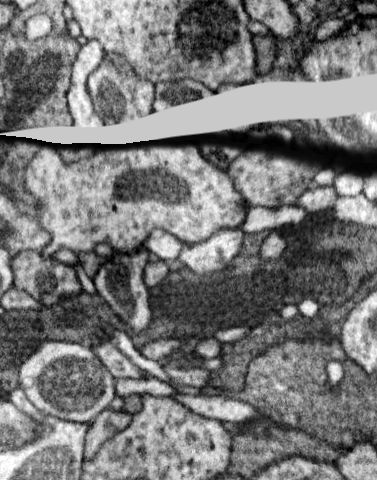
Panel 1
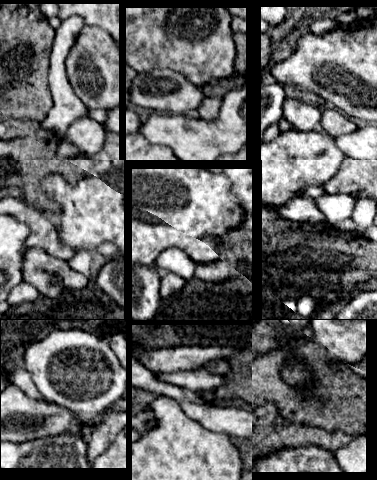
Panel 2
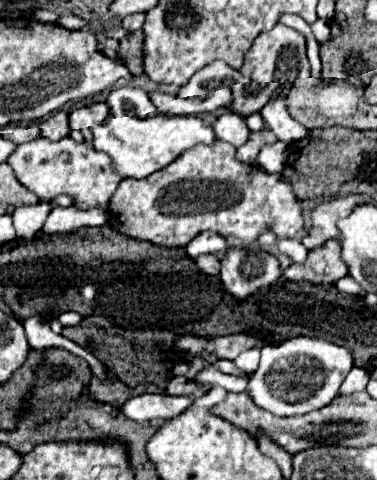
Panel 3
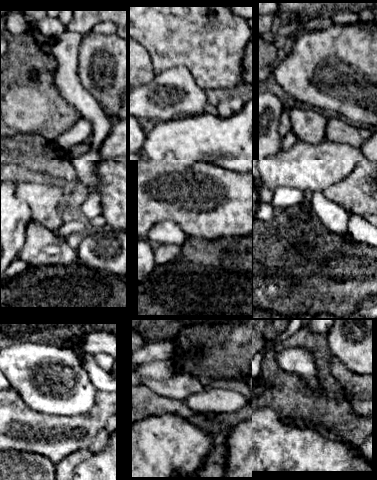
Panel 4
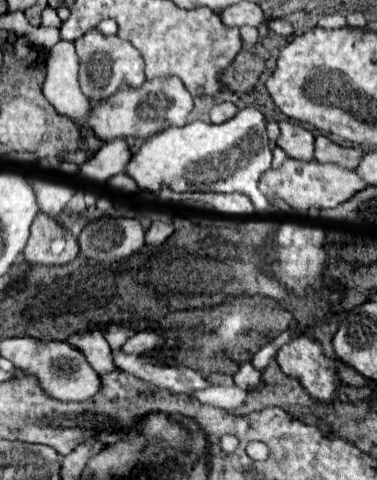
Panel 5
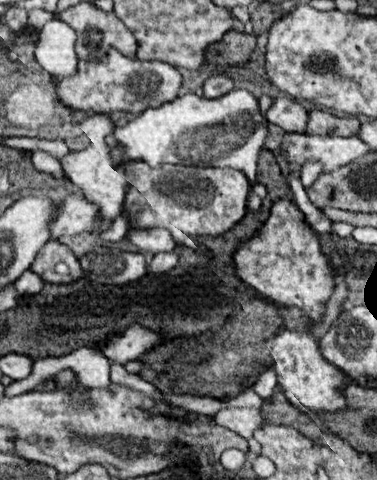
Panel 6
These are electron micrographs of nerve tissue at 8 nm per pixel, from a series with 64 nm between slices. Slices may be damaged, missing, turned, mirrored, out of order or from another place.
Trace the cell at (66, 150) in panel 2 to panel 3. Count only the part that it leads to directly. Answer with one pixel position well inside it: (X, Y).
(272, 159)

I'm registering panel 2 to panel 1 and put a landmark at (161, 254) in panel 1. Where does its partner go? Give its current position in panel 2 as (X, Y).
(176, 271)

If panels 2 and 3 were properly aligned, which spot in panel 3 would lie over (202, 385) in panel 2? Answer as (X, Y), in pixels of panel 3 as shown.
(179, 374)

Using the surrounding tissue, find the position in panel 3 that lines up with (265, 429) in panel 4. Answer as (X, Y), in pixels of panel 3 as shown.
(92, 440)

